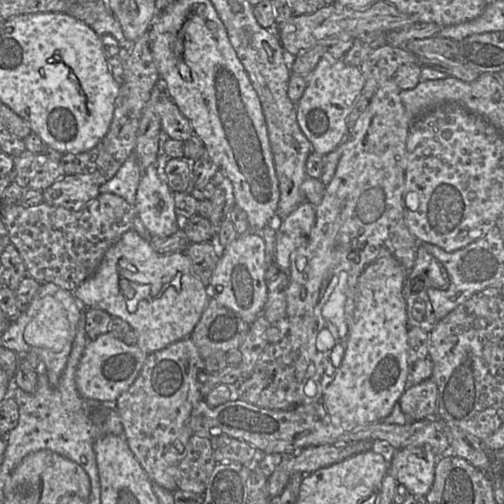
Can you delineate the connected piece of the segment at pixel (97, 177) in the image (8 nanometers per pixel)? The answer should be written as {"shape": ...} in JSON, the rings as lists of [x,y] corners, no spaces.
{"shape":[[[120,82],[119,94],[115,100],[113,117],[105,136],[92,149],[81,153],[63,154],[60,163],[66,175],[88,177],[94,184],[100,186],[112,179],[121,165],[134,151],[140,119],[132,116],[127,110],[126,84]]]}

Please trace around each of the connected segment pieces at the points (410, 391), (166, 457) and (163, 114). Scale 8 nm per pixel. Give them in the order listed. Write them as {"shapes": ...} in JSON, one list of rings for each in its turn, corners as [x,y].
{"shapes":[[[[432,379],[408,386],[399,402],[403,413],[412,421],[433,419],[437,416],[438,386]]],[[[190,337],[148,354],[130,388],[122,393],[115,408],[124,427],[125,439],[152,484],[170,491],[178,489],[178,470],[193,431],[190,417],[201,399],[199,374],[205,372],[205,359]]],[[[168,94],[160,99],[157,112],[161,119],[161,130],[169,138],[186,141],[194,134],[190,121],[181,113]]]]}

